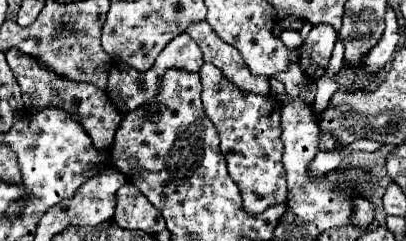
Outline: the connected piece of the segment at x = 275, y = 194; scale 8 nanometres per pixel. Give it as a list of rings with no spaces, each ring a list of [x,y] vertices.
[[[203,64],[199,76],[203,84],[203,106],[221,136],[221,152],[225,156],[229,176],[241,190],[243,210],[255,216],[275,204],[286,202],[287,184],[281,164],[283,142],[279,132],[281,102],[275,98],[265,100],[263,96],[241,92],[237,86],[227,82],[219,68],[211,64]]]

